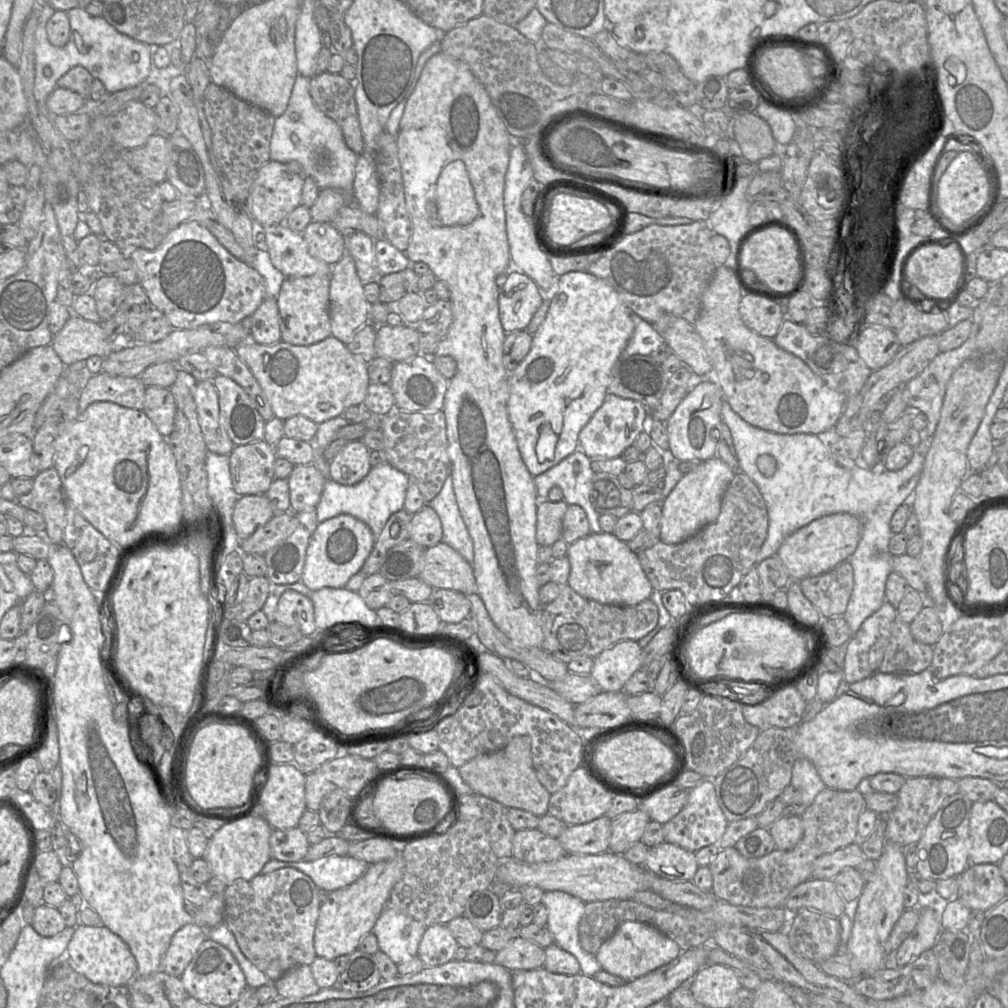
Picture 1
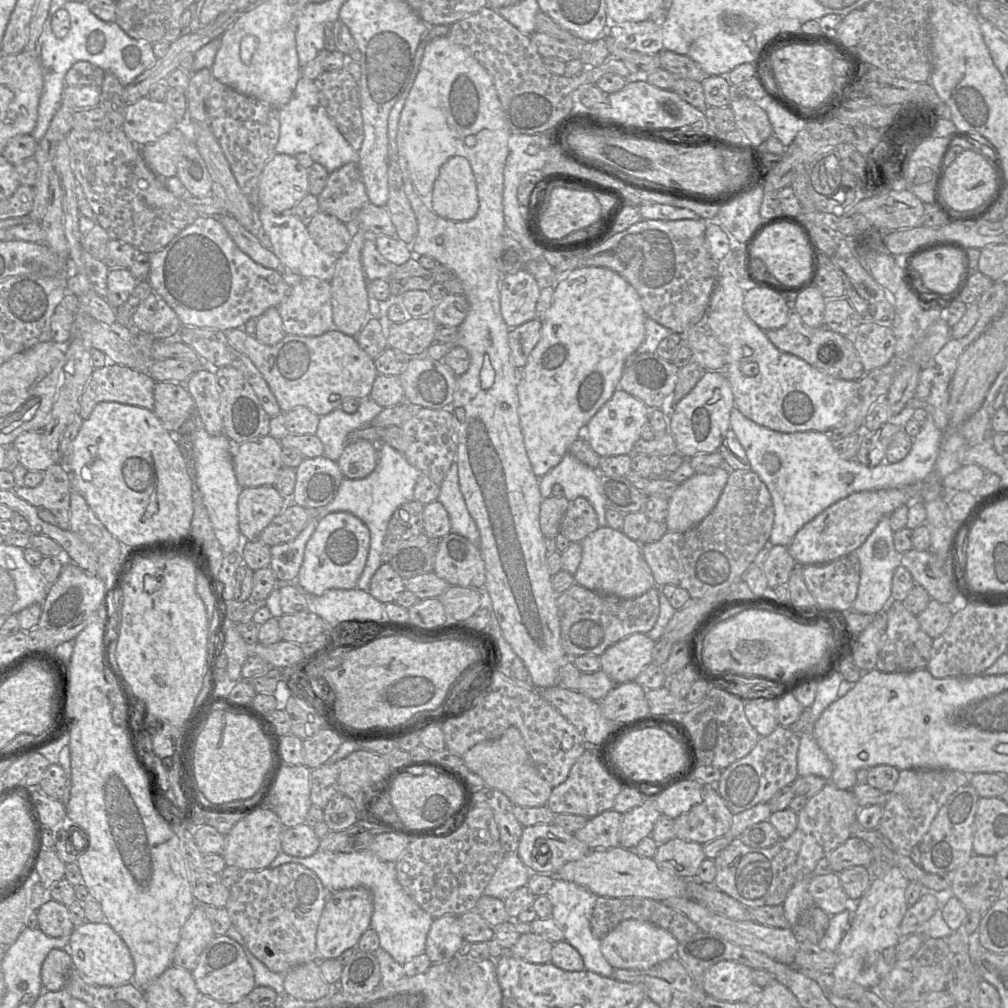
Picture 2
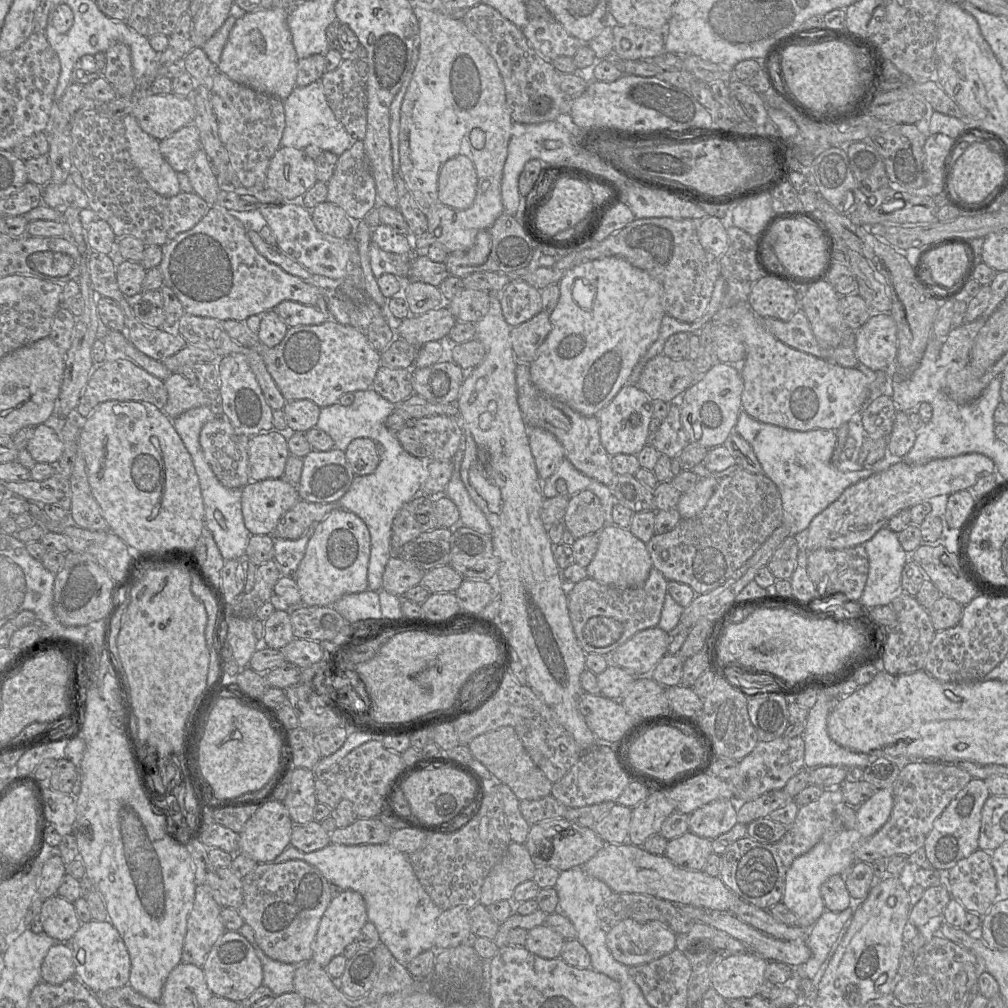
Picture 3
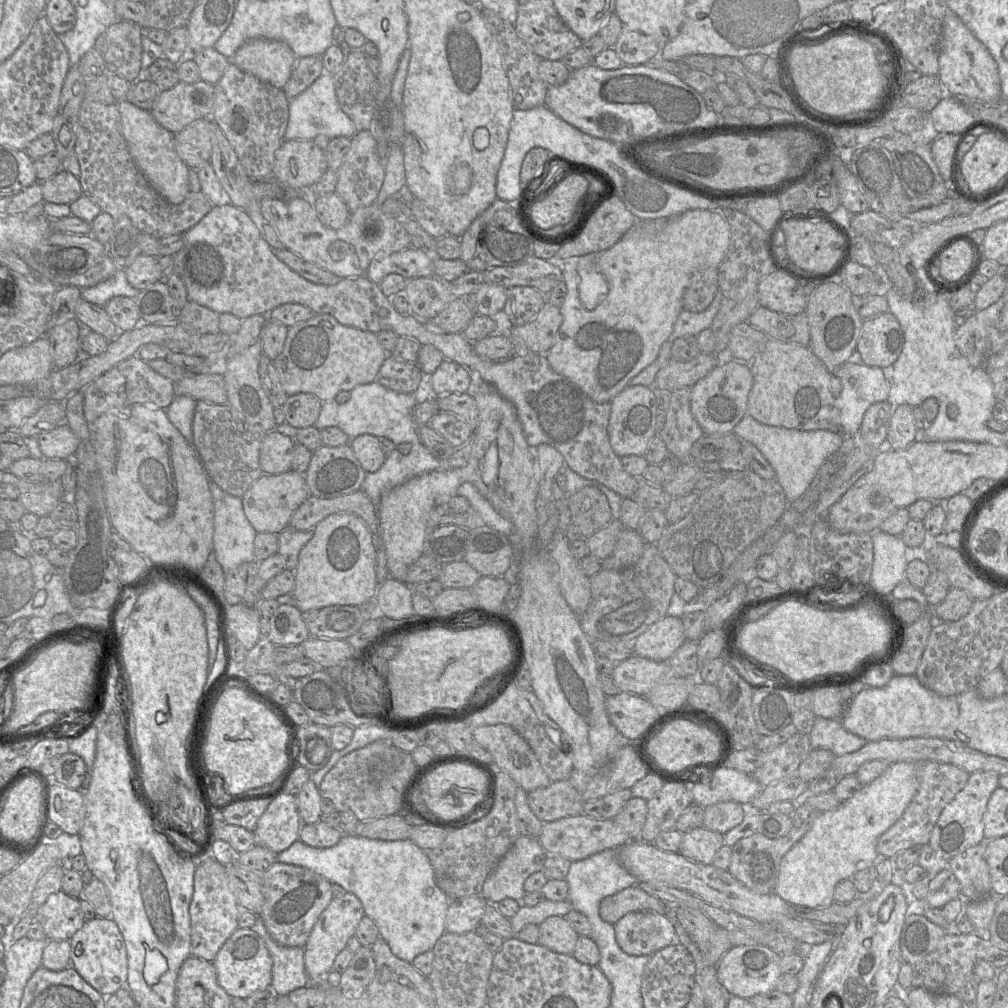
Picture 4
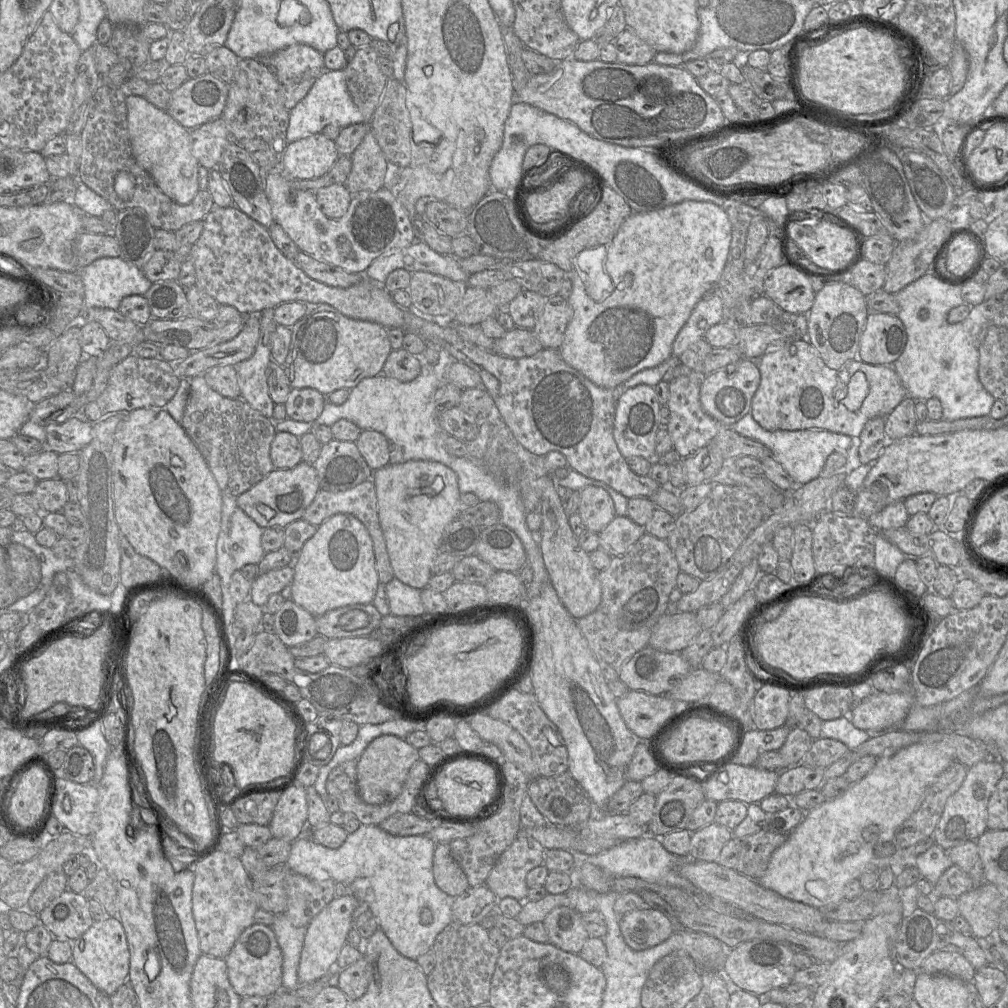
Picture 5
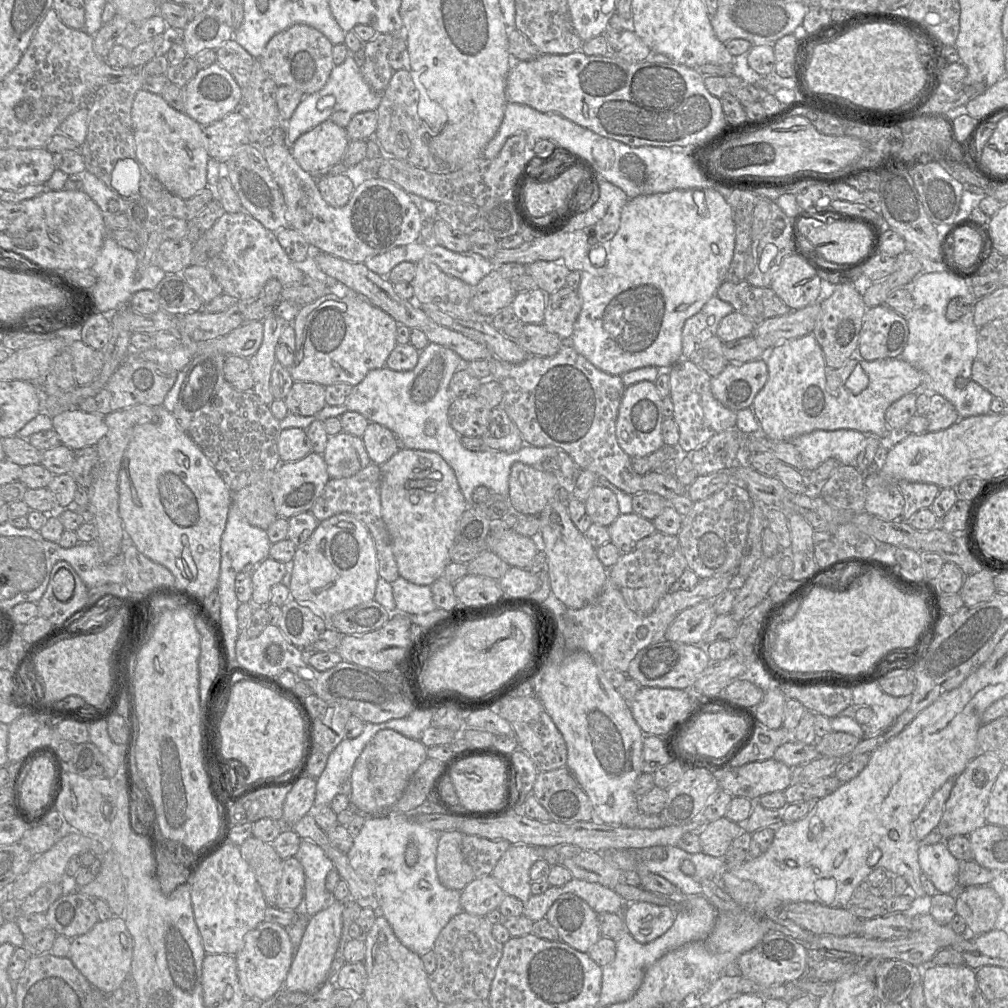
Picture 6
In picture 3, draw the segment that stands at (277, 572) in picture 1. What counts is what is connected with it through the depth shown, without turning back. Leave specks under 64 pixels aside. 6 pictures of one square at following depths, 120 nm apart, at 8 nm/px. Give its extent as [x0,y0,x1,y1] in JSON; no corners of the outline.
[274,525,316,577]

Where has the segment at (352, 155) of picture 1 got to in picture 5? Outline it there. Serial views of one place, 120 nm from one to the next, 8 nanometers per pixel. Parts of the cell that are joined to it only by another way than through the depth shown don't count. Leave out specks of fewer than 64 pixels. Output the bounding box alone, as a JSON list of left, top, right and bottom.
[286,70,365,143]

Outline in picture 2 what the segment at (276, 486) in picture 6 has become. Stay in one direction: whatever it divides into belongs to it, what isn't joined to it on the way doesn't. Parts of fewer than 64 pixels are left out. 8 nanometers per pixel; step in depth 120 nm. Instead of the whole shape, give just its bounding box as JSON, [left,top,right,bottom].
[238,485,287,541]

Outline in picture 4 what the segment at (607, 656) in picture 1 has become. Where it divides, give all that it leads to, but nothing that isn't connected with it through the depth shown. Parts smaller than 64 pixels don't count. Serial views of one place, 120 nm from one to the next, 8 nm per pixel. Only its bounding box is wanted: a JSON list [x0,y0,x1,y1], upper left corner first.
[633,616,685,662]

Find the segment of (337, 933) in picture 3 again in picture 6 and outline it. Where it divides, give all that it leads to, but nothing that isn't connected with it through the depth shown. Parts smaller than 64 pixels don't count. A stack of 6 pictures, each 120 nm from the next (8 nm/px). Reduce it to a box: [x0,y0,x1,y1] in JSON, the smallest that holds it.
[283,899,344,993]

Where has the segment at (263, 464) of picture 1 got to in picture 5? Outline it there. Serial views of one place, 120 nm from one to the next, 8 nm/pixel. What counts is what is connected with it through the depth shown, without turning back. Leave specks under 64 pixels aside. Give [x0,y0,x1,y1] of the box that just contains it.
[270,432,302,469]

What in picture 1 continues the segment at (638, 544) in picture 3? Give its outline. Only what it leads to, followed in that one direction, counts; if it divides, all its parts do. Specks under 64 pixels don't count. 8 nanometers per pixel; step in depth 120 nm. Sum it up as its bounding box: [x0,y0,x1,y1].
[567,533,653,606]

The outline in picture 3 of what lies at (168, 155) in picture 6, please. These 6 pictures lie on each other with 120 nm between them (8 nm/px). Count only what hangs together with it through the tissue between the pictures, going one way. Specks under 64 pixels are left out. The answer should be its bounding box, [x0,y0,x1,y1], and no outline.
[122,114,180,197]

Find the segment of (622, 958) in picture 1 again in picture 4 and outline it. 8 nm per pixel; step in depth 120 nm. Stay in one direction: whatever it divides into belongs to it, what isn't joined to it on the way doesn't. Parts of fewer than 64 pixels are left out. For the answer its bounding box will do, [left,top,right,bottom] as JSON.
[614,912,676,955]

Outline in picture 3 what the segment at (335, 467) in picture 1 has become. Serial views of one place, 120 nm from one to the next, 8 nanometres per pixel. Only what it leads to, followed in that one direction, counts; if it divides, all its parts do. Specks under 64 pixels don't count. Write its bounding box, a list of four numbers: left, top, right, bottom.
[345,438,381,476]

